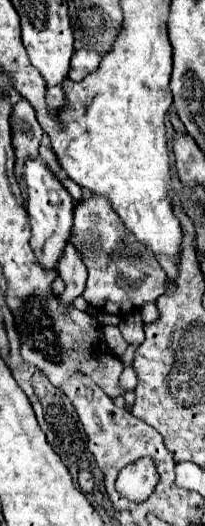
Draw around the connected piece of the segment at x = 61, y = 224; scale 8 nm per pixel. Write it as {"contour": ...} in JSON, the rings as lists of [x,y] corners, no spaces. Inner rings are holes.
{"contour":[[[28,159],[24,165],[24,183],[28,191],[28,219],[30,219],[30,229],[32,229],[32,239],[30,247],[38,259],[38,263],[44,269],[58,269],[58,261],[64,253],[66,241],[72,233],[72,211],[74,211],[74,199],[70,193],[62,187],[58,177],[50,173],[50,169],[34,159]]]}

